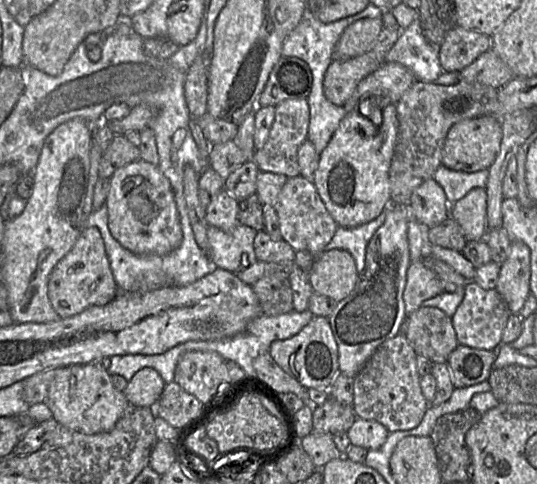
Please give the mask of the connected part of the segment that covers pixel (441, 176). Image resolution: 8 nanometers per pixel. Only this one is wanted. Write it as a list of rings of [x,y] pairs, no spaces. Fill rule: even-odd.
[[[440,166],[435,171],[432,179],[442,187],[447,201],[453,204],[472,189],[477,187],[485,188],[488,179],[488,170],[466,173]]]

